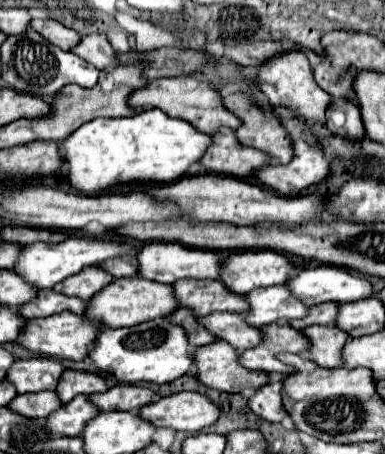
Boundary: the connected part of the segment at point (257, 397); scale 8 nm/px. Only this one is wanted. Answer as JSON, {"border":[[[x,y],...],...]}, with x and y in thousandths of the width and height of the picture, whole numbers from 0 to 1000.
{"border":[[[730,844],[683,848],[642,879],[642,892],[662,914],[704,932],[745,919],[740,901],[730,901]]]}

